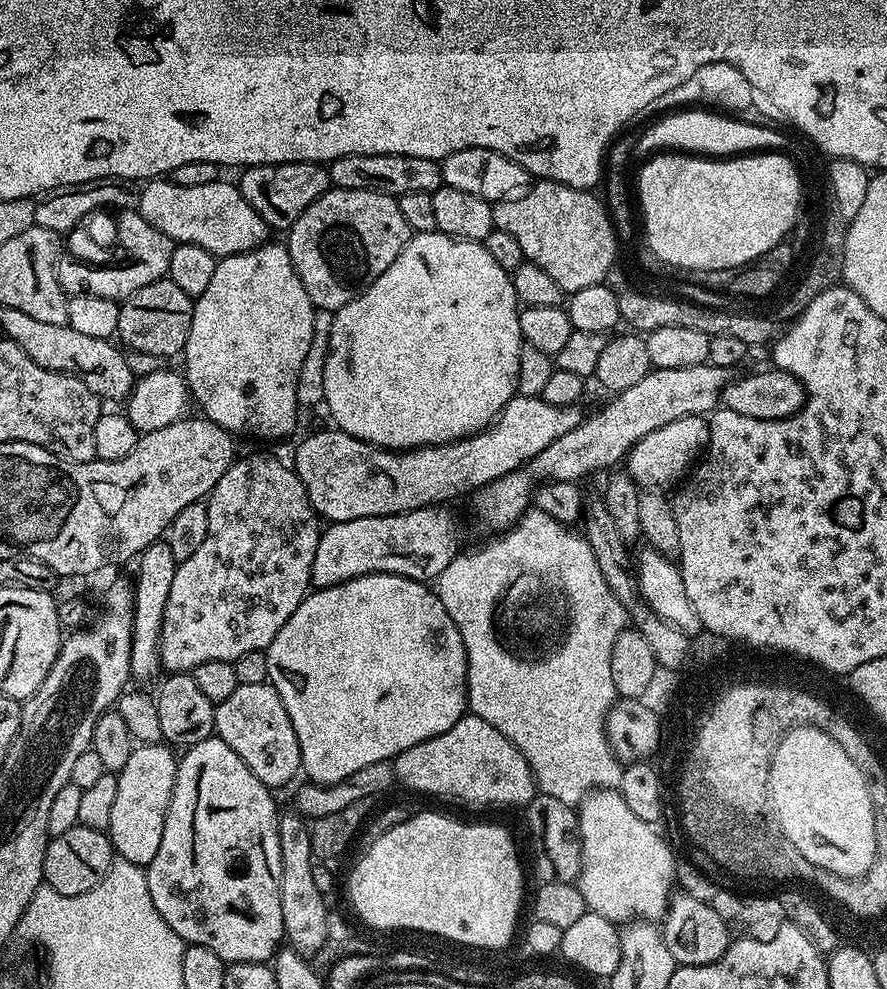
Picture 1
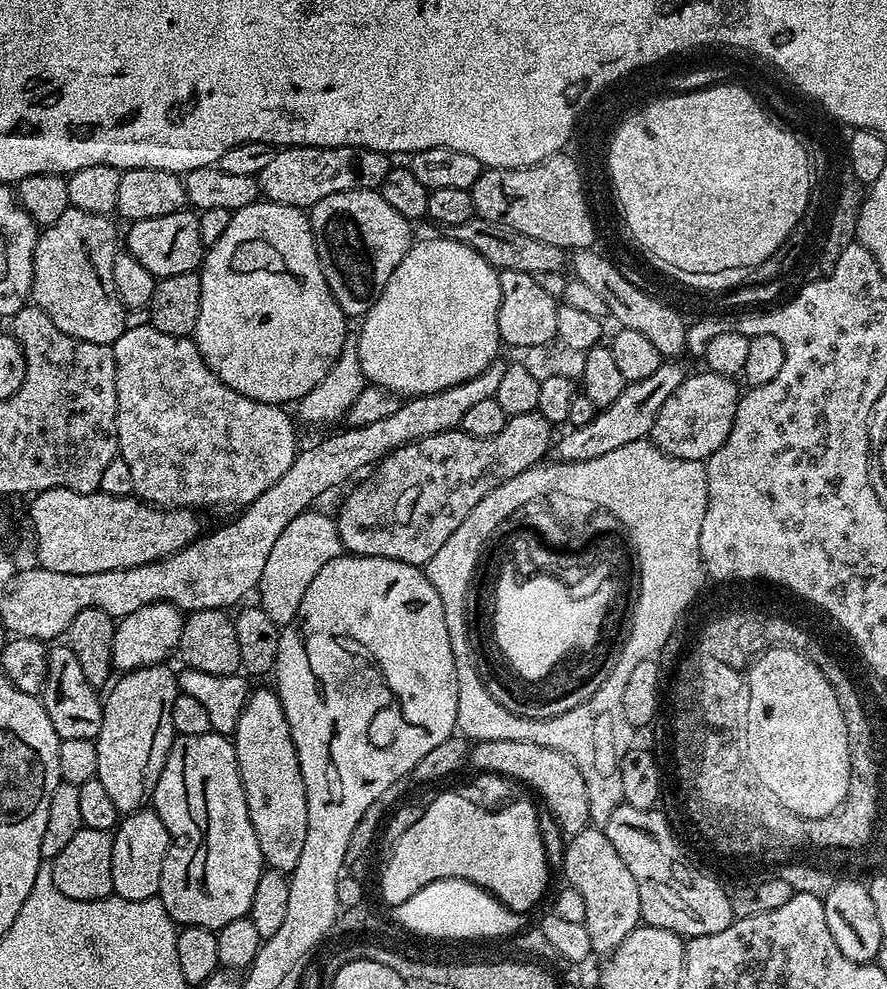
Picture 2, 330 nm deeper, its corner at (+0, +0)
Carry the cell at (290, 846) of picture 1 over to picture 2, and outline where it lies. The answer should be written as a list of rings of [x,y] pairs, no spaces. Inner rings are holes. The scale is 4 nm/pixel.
[[[271,687],[249,691],[234,733],[234,743],[250,822],[264,863],[273,872],[290,874],[294,866],[298,866],[302,845],[306,843],[306,786],[302,782],[298,754],[280,696]]]

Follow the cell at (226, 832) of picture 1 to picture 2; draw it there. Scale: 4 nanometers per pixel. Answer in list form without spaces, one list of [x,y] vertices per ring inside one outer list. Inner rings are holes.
[[[214,731],[176,736],[166,758],[166,766],[162,766],[162,774],[158,778],[151,803],[172,839],[168,845],[166,862],[162,866],[158,898],[177,925],[219,930],[226,926],[226,922],[248,916],[252,910],[258,878],[266,871],[266,865],[258,838],[254,834],[254,826],[250,822],[246,794],[236,761],[235,743],[227,735]]]

